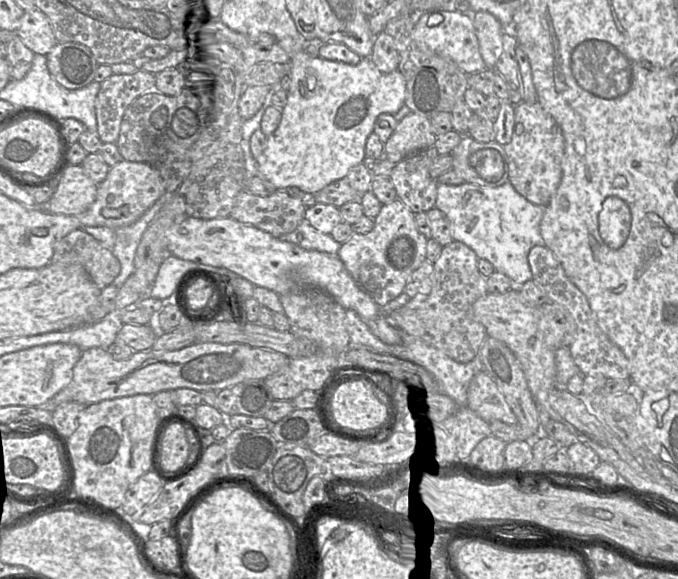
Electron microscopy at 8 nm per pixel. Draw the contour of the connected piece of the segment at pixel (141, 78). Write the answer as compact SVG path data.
M147 71L113 74L101 82L95 100L96 132L103 143L116 143L123 160L143 162L156 168L166 192L176 191L189 176L193 165L204 155L197 145L211 132L215 103L214 86L192 86L179 94L163 94L156 90L156 75Z

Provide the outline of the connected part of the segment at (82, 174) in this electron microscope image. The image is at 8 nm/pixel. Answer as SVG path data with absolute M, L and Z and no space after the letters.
M69 164L53 187L54 194L47 202L47 210L55 214L80 214L97 197L98 184L89 177L81 164Z

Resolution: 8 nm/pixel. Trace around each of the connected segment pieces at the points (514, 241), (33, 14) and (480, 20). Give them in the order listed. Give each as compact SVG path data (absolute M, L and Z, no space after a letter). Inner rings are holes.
M508 182L498 187L472 183L439 184L435 208L449 219L455 241L472 248L478 258L489 261L495 271L507 275L514 286L532 280L528 254L532 247L543 244L540 233L543 206L528 201Z
M36 7L25 11L17 34L34 54L48 54L58 43L47 16Z
M488 12L473 14L473 24L481 56L487 69L493 69L502 54L504 29L499 20Z

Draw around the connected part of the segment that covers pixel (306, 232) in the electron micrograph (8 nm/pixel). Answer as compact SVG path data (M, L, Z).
M305 219L293 232L283 235L281 239L307 250L317 250L329 254L337 254L341 247L341 244L335 241L331 234L320 232Z

